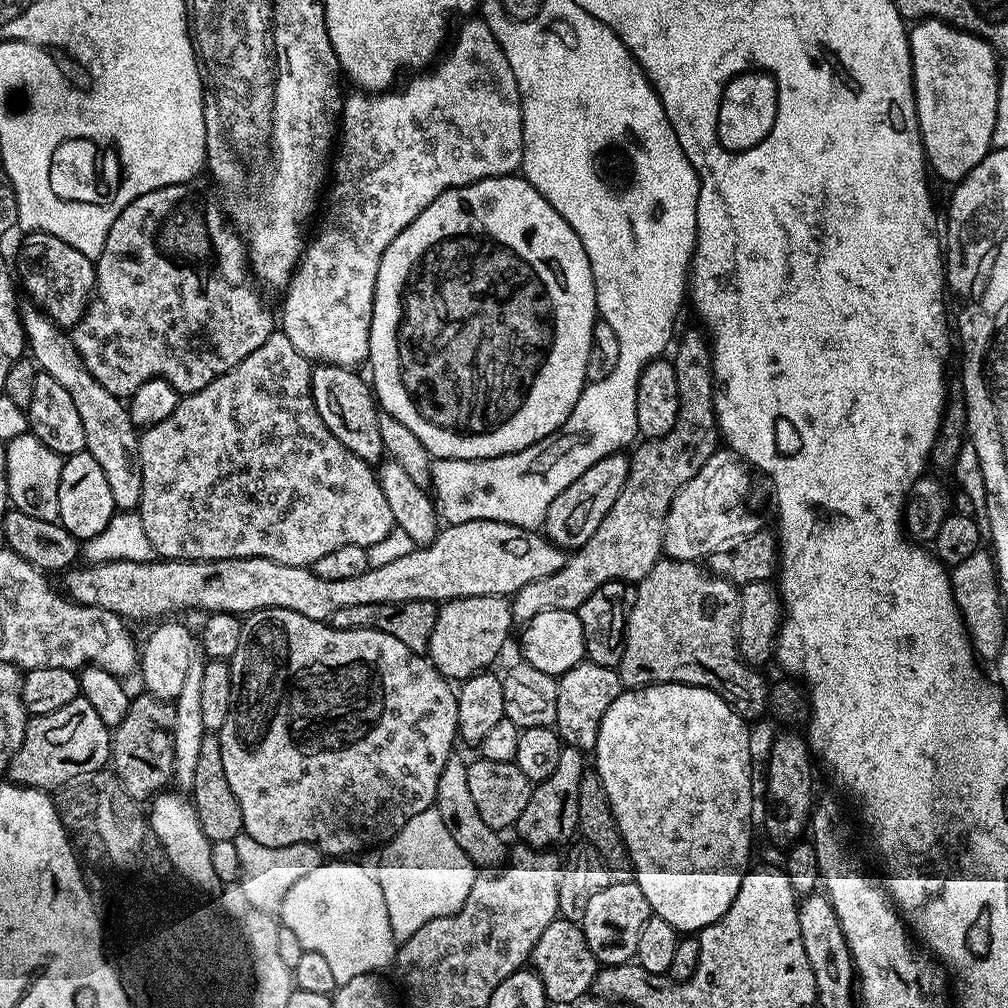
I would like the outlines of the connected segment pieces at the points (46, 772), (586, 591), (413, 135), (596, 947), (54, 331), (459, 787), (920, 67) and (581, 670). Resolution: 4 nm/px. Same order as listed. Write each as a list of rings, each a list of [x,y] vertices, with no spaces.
[[[79,695],[74,702],[66,702],[62,710],[54,710],[54,714],[32,716],[29,719],[22,746],[18,746],[6,774],[12,784],[55,790],[61,784],[70,784],[80,776],[91,775],[103,769],[109,763],[111,755],[110,730],[102,718],[98,718],[94,706],[90,706],[90,702]]]
[[[699,327],[696,328],[690,329],[681,338],[680,345],[679,340],[675,345],[680,409],[674,430],[662,438],[641,439],[631,449],[628,456],[630,470],[626,474],[626,486],[622,486],[622,494],[618,494],[618,502],[610,506],[610,514],[602,518],[602,526],[594,530],[583,548],[573,551],[565,559],[562,570],[554,570],[554,574],[546,574],[546,578],[538,578],[538,582],[522,586],[522,590],[511,597],[512,619],[517,625],[526,625],[551,608],[576,612],[582,602],[598,590],[598,586],[611,580],[639,582],[661,559],[666,514],[670,510],[670,502],[674,502],[674,494],[678,494],[680,487],[690,482],[702,466],[706,466],[721,443],[714,410],[716,380],[712,377],[712,346],[709,337]]]
[[[468,18],[461,24],[456,41],[455,36],[451,41],[452,53],[431,70],[413,75],[409,84],[401,83],[382,92],[356,90],[353,96],[343,97],[338,151],[326,192],[328,209],[320,233],[307,241],[292,281],[283,289],[284,309],[280,316],[278,312],[286,338],[309,362],[359,369],[370,350],[374,286],[386,246],[446,190],[495,176],[510,176],[522,165],[522,106],[514,70],[510,70],[510,62],[488,24],[479,18]]]
[[[614,882],[606,886],[606,890],[594,894],[594,898],[590,898],[590,903],[586,905],[582,927],[596,961],[604,966],[620,966],[616,964],[635,961],[638,938],[642,938],[642,926],[646,926],[651,915],[653,910],[646,902],[646,894],[642,894],[635,882]]]
[[[24,302],[19,305],[19,309],[27,351],[37,369],[50,374],[50,378],[54,378],[54,382],[59,382],[68,391],[70,398],[74,398],[74,406],[78,409],[78,418],[82,418],[82,430],[86,430],[84,447],[94,458],[94,462],[98,462],[98,466],[102,466],[102,474],[106,474],[106,482],[110,482],[110,494],[114,498],[117,509],[121,512],[139,509],[142,498],[142,466],[138,458],[140,437],[136,425],[130,418],[125,401],[121,397],[110,394],[110,390],[106,390],[106,386],[102,386],[102,382],[98,382],[98,378],[94,378],[94,374],[90,374],[90,370],[86,370],[78,350],[72,344],[71,335],[65,329],[58,328],[41,308],[37,308],[31,302]]]
[[[453,754],[446,762],[446,766],[442,766],[442,778],[438,778],[434,807],[438,814],[442,814],[442,822],[446,822],[450,838],[454,838],[458,846],[462,846],[462,854],[466,854],[466,858],[470,858],[477,869],[492,870],[503,865],[506,860],[504,840],[500,837],[503,835],[497,829],[486,826],[486,822],[482,822],[482,818],[478,815],[474,797],[470,794],[470,786],[466,783],[467,769],[468,764],[460,754]]]
[[[945,20],[919,21],[909,31],[908,45],[912,55],[912,89],[916,92],[916,117],[920,141],[924,143],[924,159],[935,177],[945,180],[948,186],[955,186],[993,149],[992,135],[998,110],[996,92],[1000,88],[1000,68],[996,64],[998,53],[982,38],[963,32]]]
[[[591,662],[575,664],[571,670],[559,677],[558,714],[554,727],[560,733],[561,741],[569,748],[577,748],[579,752],[585,754],[591,753],[598,742],[598,730],[602,726],[602,718],[606,714],[606,710],[610,710],[610,702],[614,702],[614,698],[618,698],[621,691],[620,673],[617,669],[598,666]]]

